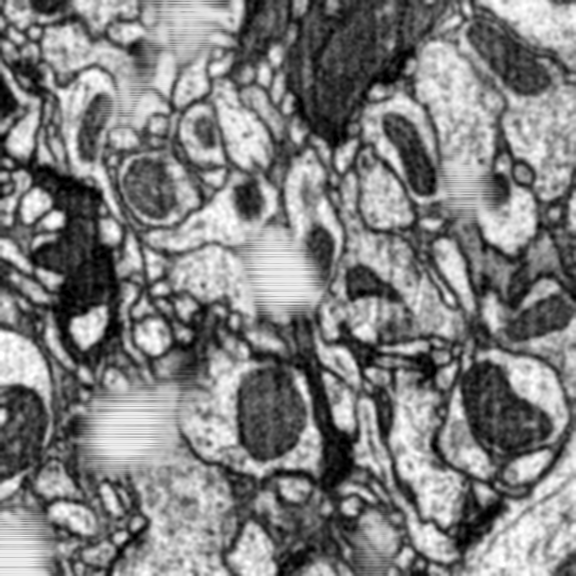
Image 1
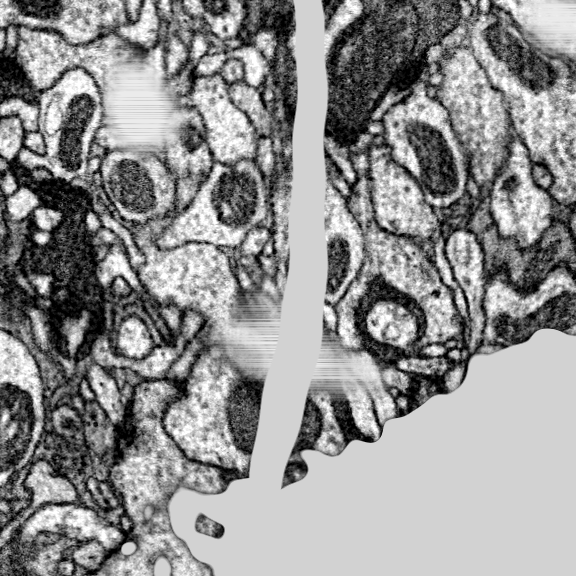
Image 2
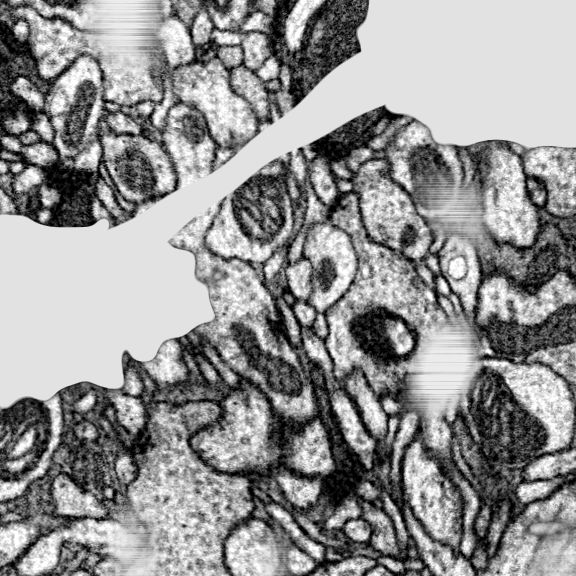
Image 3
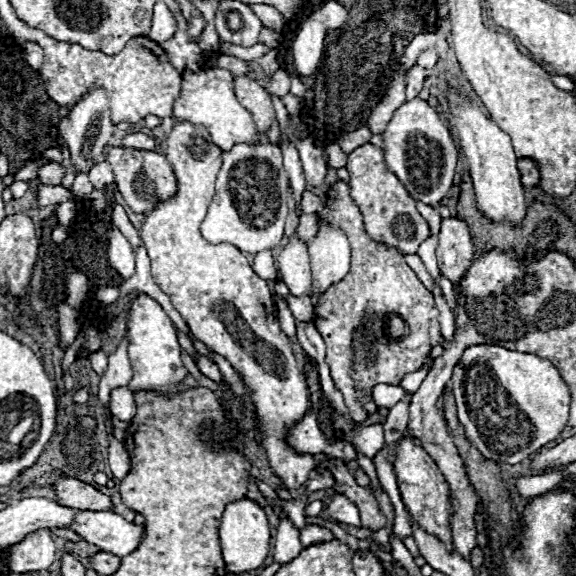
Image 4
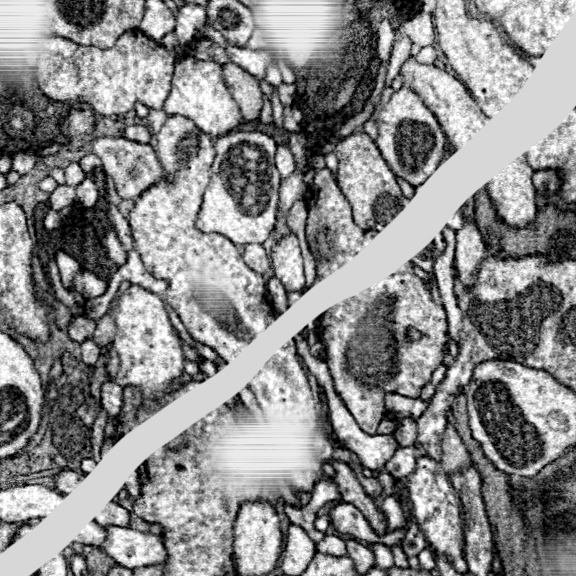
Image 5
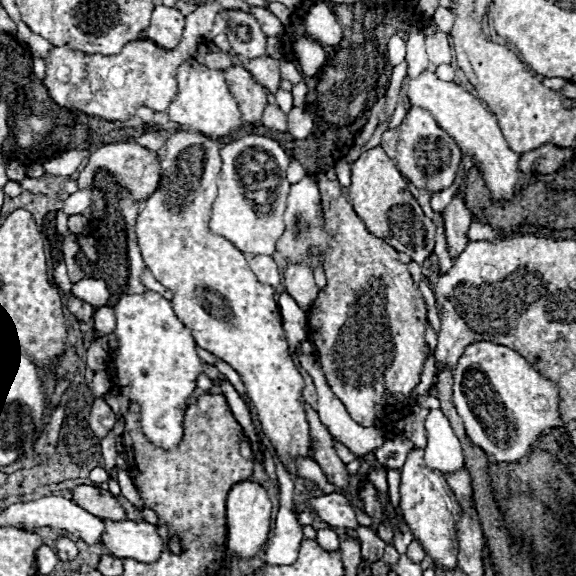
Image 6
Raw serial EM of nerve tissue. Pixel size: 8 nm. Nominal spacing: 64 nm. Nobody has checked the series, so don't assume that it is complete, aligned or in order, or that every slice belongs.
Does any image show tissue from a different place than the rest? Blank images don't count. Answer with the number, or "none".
none

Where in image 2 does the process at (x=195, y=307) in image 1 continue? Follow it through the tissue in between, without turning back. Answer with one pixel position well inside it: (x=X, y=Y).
(x=172, y=315)

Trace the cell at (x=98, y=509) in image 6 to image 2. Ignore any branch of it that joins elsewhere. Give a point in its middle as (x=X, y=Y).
(x=46, y=487)

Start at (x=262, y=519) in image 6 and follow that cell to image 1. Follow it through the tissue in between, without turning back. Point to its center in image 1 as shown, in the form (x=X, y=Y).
(x=252, y=559)

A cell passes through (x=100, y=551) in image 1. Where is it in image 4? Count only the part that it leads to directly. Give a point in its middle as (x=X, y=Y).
(x=105, y=564)

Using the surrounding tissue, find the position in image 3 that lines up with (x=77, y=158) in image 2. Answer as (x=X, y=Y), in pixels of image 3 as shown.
(x=81, y=139)

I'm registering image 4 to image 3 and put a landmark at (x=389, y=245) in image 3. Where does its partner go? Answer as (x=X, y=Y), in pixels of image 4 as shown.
(x=382, y=235)

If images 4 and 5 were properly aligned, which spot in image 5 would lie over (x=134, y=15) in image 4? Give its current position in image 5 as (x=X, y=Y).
(x=127, y=8)

